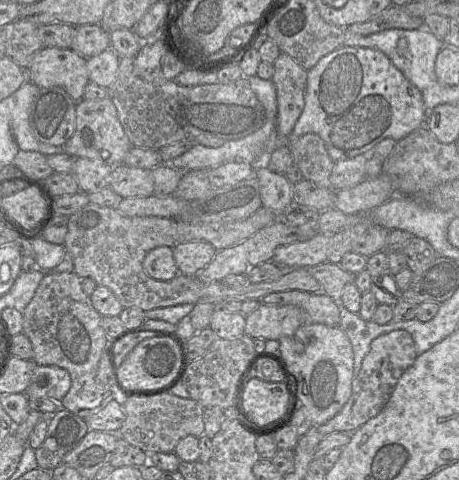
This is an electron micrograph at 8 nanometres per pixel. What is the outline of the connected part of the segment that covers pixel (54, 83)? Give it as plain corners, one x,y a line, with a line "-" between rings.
43,47
27,69
28,80
38,88
61,87
78,102
90,82
86,59
70,48

